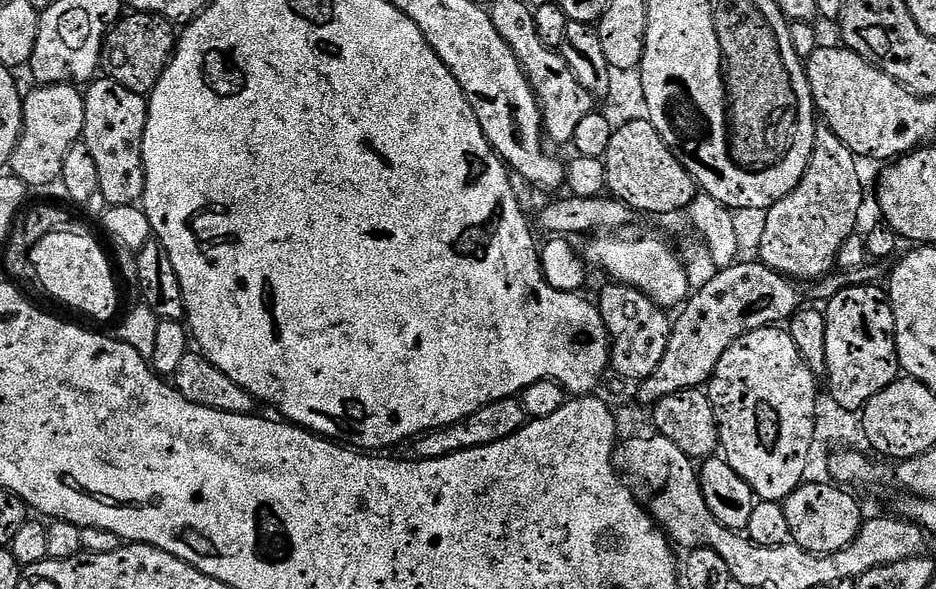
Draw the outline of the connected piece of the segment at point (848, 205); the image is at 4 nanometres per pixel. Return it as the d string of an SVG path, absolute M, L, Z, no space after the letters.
M827 125L816 130L814 148L802 182L784 199L767 209L758 250L759 261L789 279L811 282L829 275L846 238L855 235L864 202L858 158Z

